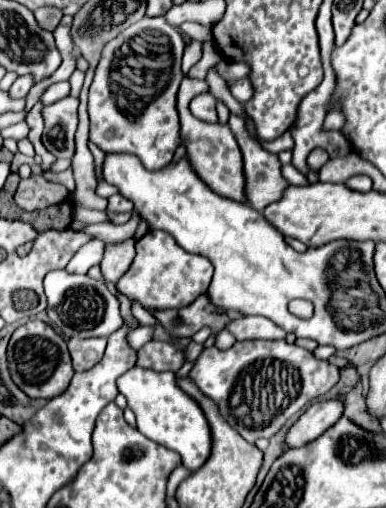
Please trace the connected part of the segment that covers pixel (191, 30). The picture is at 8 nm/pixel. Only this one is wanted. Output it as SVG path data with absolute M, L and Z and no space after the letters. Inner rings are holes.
M185 22L185 24L181 24L181 30L183 30L187 36L191 36L191 38L195 38L195 40L199 40L199 42L205 42L205 40L211 38L211 28L201 26L201 24L197 24L197 22Z

